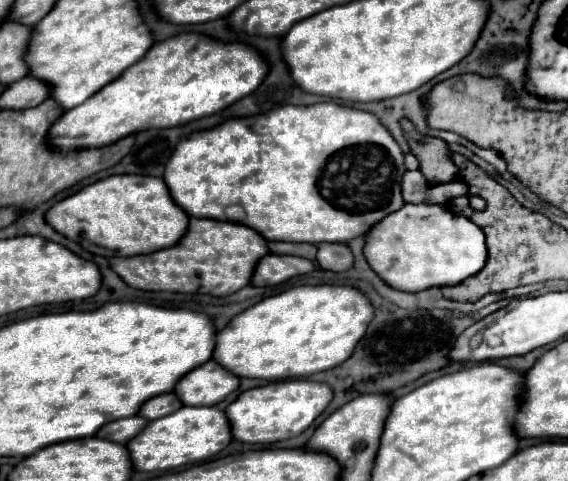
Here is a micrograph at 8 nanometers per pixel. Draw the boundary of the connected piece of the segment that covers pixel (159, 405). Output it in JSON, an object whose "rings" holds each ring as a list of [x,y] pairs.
{"rings":[[[168,392],[168,394],[160,394],[160,396],[154,396],[150,400],[146,400],[140,410],[138,410],[138,416],[146,418],[146,420],[156,420],[160,416],[168,416],[176,410],[180,410],[182,404],[180,400],[174,396],[174,392]]]}

